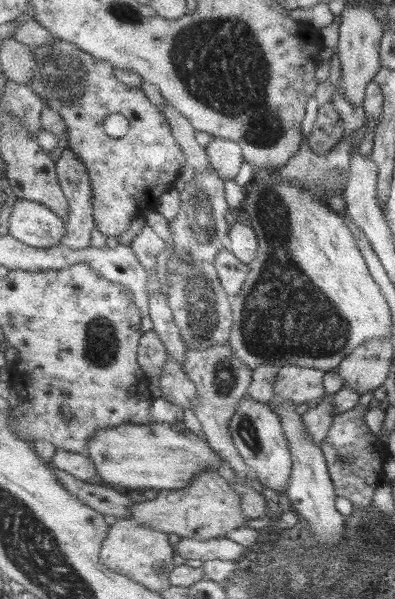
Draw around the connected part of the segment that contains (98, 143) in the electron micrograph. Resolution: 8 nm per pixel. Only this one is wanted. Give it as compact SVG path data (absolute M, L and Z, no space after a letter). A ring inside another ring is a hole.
M57 38L52 44L35 47L39 60L35 79L30 85L44 100L47 106L62 113L69 126L69 149L73 150L87 164L95 190L96 227L103 234L119 239L127 233L137 217L157 211L164 193L175 188L175 183L187 165L187 154L177 143L171 122L158 109L142 86L126 85L115 75L115 66L95 57L75 42ZM120 113L131 120L131 132L116 139L107 134L106 119L111 114Z

